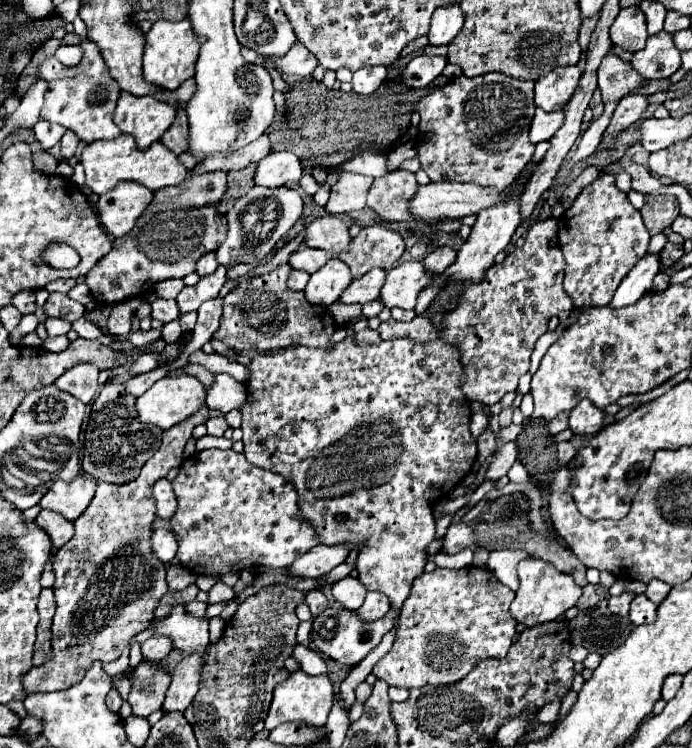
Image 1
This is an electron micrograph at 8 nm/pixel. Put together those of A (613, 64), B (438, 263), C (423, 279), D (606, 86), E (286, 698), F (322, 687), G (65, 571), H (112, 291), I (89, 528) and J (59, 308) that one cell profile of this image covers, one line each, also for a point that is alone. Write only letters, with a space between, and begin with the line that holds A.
A D
B
C
E F
G I
H
J

